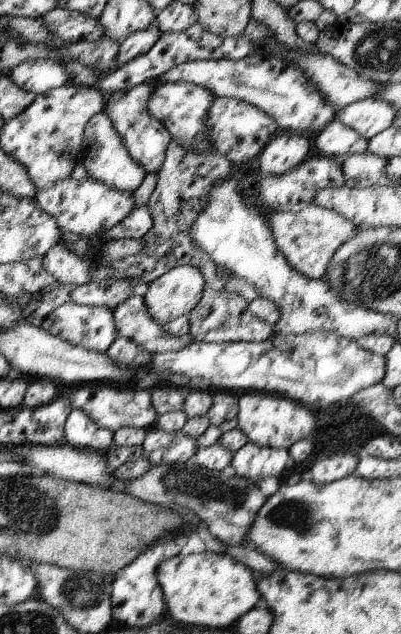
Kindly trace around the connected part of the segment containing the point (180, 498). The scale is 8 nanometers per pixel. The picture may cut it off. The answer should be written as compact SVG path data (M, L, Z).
M191 459L183 465L150 465L147 471L131 481L125 481L119 489L141 499L141 501L185 507L205 522L207 529L224 545L239 547L247 544L245 535L253 525L255 513L265 503L269 495L264 495L251 478L237 477L230 469L224 471L208 470L199 467Z

